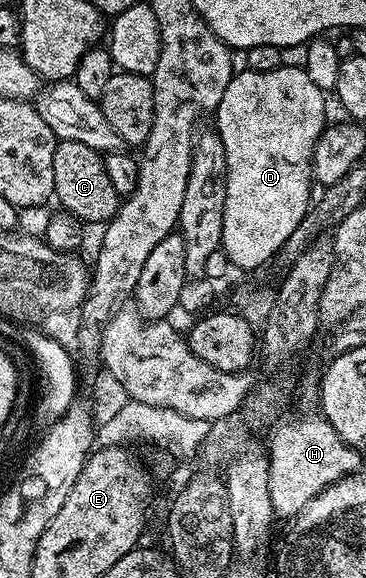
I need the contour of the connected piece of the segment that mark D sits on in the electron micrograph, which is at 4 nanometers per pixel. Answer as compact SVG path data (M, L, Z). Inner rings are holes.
M283 66L277 69L261 72L248 68L240 69L234 73L233 78L227 84L227 92L223 92L223 100L219 100L219 108L215 112L215 129L223 140L223 152L227 156L227 200L223 208L223 236L221 237L221 250L228 258L230 267L243 270L253 270L271 261L278 255L284 242L291 236L291 232L299 226L312 203L311 188L313 189L312 165L315 144L327 125L327 98L326 93L319 88L311 76L307 75L304 67Z

